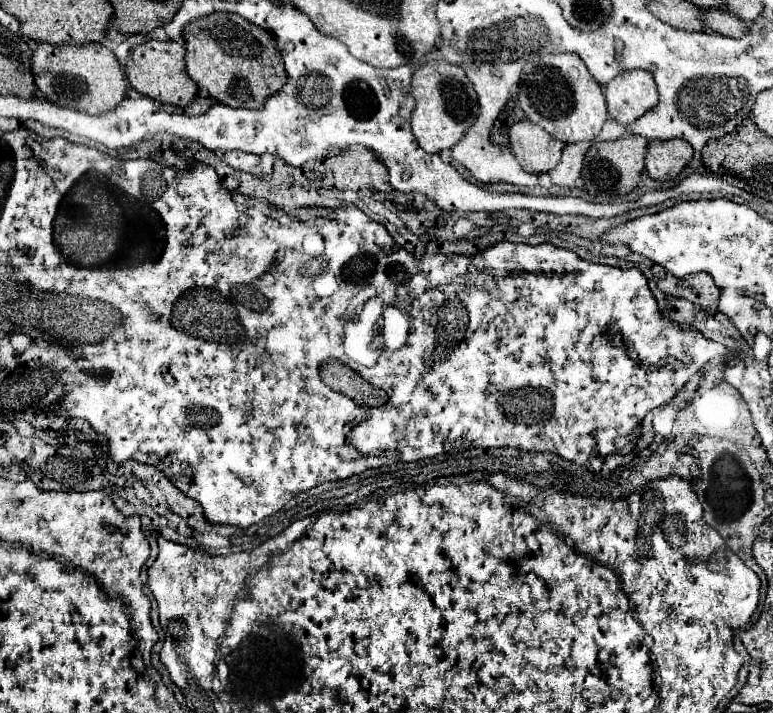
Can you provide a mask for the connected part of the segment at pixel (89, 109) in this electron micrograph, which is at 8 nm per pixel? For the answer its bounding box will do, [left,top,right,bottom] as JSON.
[31,43,127,115]

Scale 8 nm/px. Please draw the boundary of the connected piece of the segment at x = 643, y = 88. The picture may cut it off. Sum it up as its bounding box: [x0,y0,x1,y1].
[603,69,657,125]

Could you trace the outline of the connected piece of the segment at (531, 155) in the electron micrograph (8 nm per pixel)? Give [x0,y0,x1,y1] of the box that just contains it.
[509,119,565,173]

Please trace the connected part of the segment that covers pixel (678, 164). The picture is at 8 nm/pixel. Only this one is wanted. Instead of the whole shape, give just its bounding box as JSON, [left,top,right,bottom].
[645,139,693,179]

